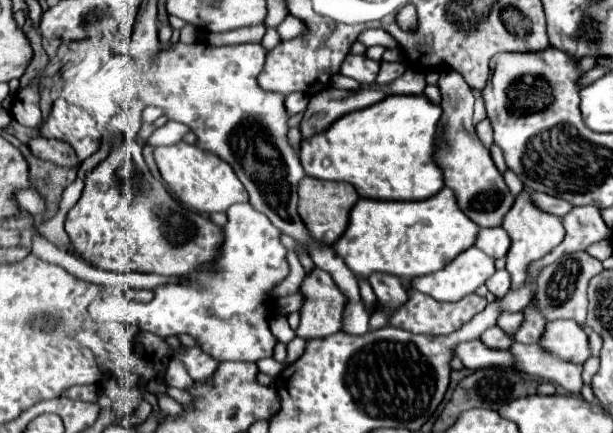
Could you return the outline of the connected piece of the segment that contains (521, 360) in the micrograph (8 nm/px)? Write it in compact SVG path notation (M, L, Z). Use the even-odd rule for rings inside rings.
M514 341L508 351L514 357L514 369L550 383L558 383L570 393L580 393L582 365L558 359L540 345L522 345Z

